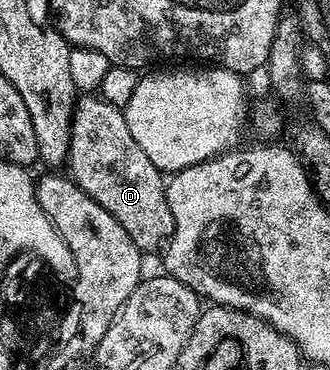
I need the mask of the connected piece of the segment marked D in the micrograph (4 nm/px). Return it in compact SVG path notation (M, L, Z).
M98 94L81 95L72 110L66 168L83 192L122 222L122 230L134 238L141 253L159 249L162 241L172 235L174 218L168 205L165 173L160 171L159 163L134 142L123 111Z

